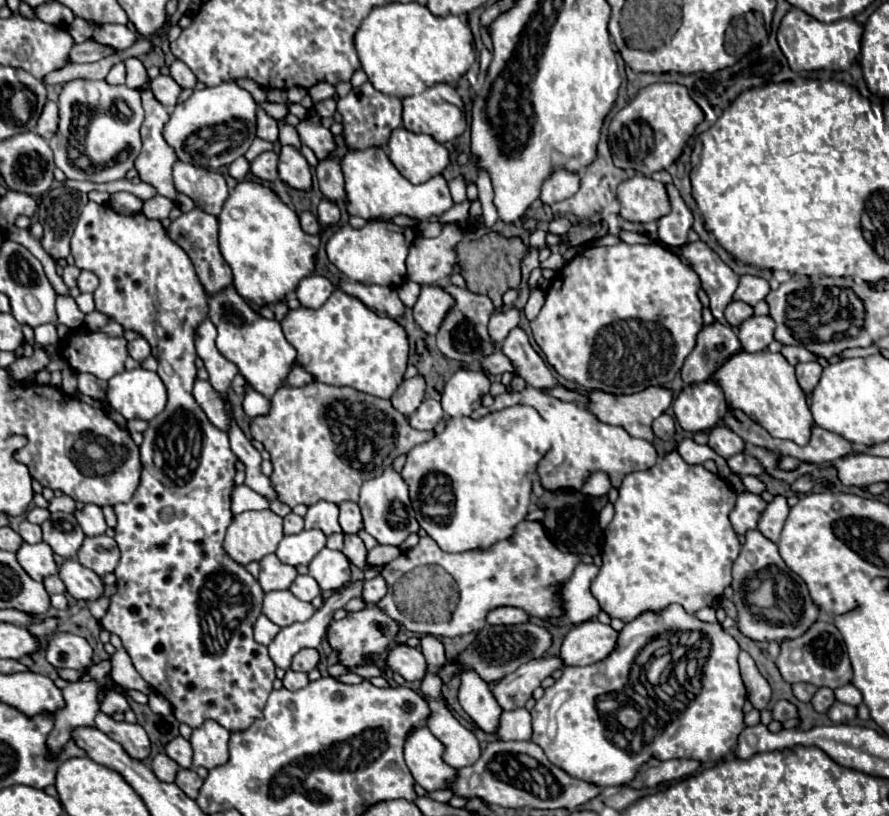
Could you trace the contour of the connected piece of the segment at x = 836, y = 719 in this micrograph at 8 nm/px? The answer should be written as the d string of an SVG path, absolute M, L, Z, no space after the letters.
M835 701L835 703L827 709L827 717L829 717L833 723L855 723L857 713L855 713L855 707Z

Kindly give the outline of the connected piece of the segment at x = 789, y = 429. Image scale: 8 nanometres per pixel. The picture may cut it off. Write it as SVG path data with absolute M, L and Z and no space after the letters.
M761 351L755 355L741 353L731 357L719 373L715 373L717 385L723 389L727 403L733 409L747 413L757 425L761 425L771 437L791 439L797 445L807 445L811 439L813 417L805 401L805 393L795 379L795 369L787 363L781 353Z

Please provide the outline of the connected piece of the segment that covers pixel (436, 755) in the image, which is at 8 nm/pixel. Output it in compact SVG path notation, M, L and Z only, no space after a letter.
M417 725L407 733L405 763L425 791L445 789L447 781L457 773L449 765L443 765L443 745L439 745L439 739L425 725Z

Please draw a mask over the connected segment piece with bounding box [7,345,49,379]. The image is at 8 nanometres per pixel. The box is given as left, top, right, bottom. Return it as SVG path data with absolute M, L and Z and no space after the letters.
M37 345L33 357L29 357L29 359L19 359L19 361L15 361L13 365L9 365L7 369L9 369L11 377L15 377L15 379L27 379L27 377L35 375L37 371L41 371L45 365L49 365L49 359L47 359L47 355L43 353L43 347Z

